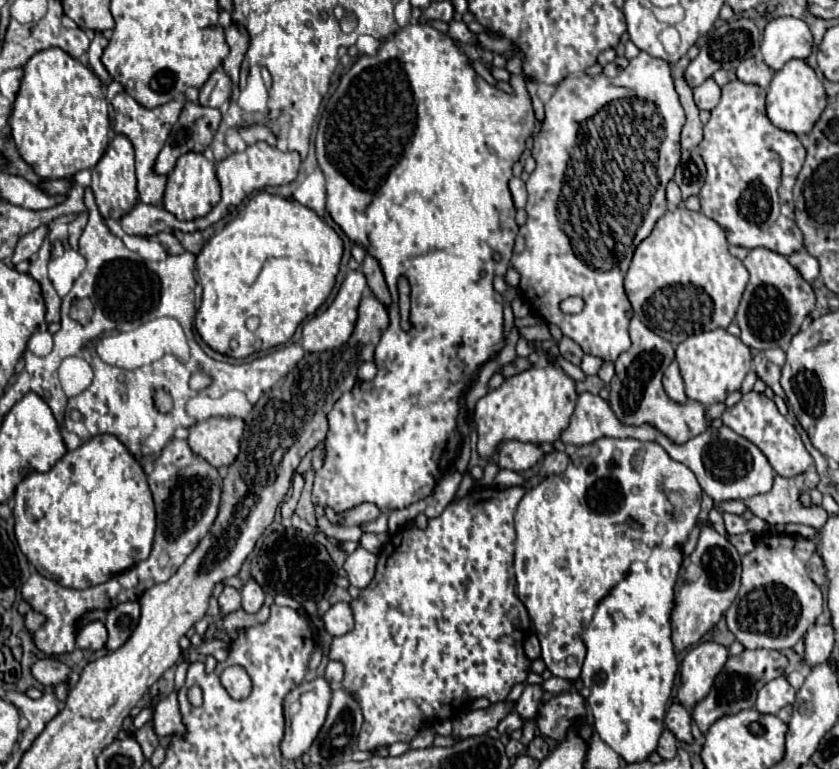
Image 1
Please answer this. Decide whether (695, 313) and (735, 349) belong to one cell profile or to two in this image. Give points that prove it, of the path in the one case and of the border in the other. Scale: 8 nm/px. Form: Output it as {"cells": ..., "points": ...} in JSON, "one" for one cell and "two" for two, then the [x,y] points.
{"cells":"two","points":[[676,347],[693,334],[700,334],[701,332],[711,330],[727,329]]}

